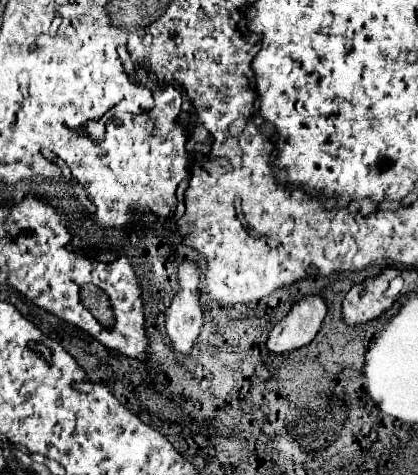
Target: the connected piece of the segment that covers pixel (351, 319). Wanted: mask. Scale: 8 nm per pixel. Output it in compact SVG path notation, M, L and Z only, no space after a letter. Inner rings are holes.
M383 269L373 279L365 279L363 283L357 283L351 287L343 301L343 319L347 325L359 325L365 321L375 319L385 309L389 309L397 297L387 297L385 291L389 287L389 281L399 275L395 269Z

